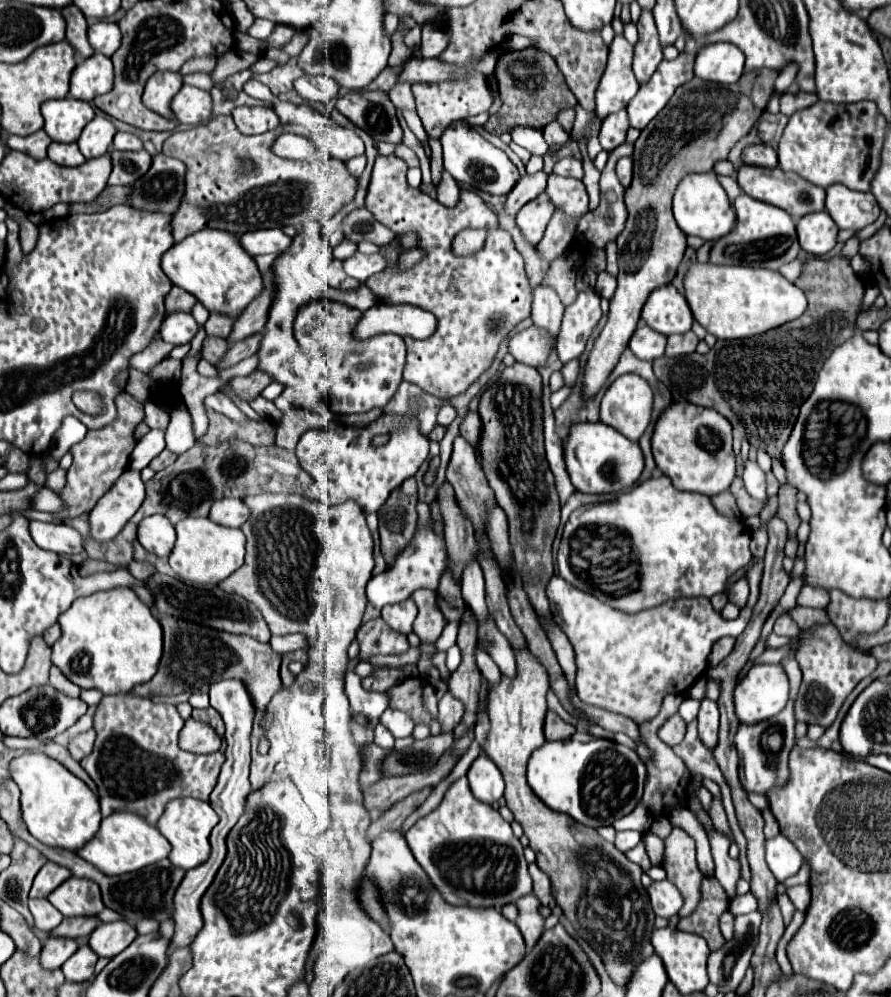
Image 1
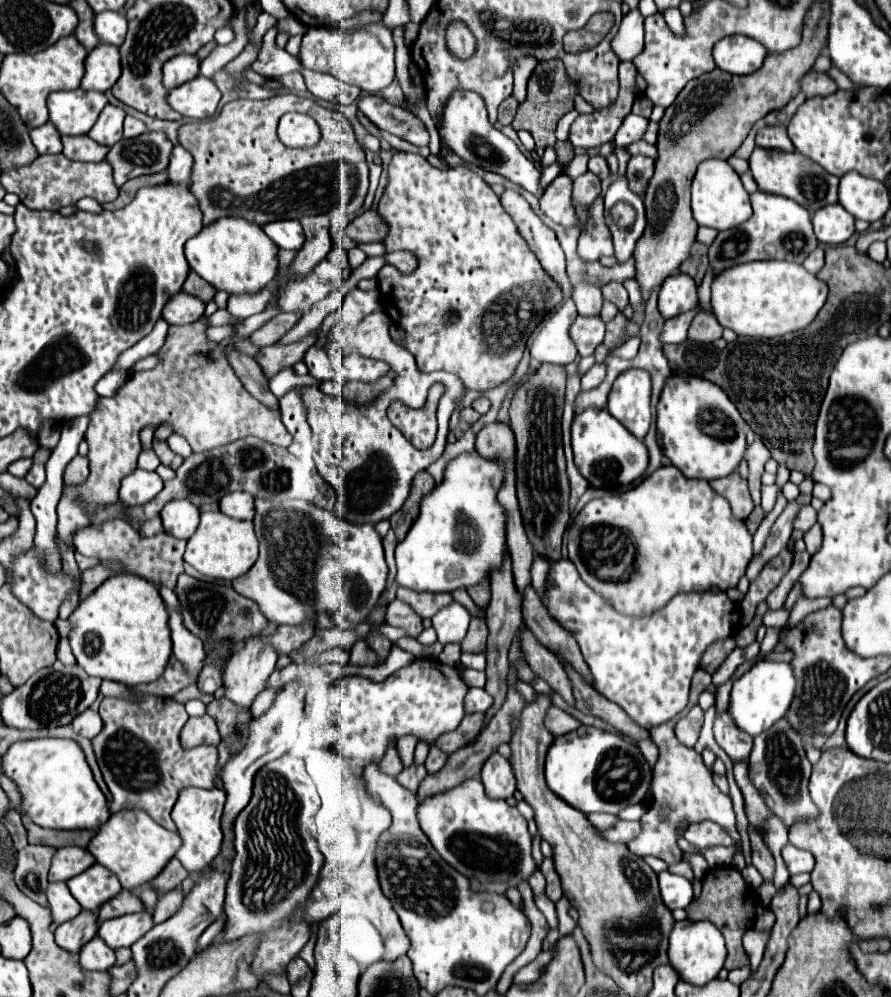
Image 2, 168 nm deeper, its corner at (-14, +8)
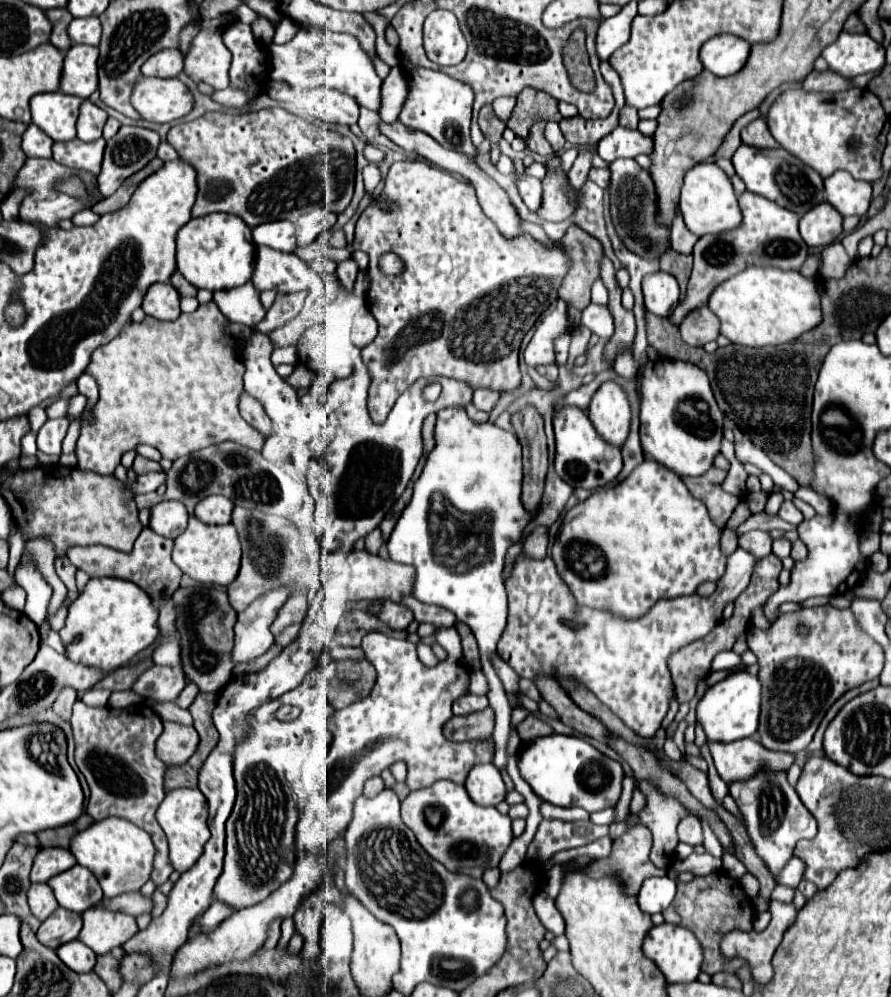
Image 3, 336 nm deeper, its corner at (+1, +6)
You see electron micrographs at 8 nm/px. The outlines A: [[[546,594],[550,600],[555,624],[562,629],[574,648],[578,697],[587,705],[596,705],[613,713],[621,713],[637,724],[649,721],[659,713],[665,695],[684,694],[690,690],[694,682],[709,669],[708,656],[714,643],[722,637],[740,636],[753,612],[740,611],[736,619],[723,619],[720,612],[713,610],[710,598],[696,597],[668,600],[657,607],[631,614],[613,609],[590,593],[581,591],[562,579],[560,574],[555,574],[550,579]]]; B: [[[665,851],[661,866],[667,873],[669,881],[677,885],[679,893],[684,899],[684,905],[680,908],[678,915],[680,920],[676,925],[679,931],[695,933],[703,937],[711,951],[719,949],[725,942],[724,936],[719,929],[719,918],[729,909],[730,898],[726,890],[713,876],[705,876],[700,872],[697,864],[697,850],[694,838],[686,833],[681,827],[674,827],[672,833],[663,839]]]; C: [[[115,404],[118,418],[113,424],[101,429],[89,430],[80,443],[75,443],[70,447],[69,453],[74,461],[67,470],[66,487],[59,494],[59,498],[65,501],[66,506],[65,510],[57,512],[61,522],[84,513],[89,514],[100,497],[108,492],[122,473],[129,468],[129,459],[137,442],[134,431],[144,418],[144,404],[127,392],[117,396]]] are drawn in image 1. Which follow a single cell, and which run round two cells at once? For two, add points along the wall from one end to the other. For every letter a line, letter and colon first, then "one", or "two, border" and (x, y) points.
A: one
B: two, border (704, 875), (700, 882), (700, 899), (696, 907), (692, 912), (681, 918)
C: one

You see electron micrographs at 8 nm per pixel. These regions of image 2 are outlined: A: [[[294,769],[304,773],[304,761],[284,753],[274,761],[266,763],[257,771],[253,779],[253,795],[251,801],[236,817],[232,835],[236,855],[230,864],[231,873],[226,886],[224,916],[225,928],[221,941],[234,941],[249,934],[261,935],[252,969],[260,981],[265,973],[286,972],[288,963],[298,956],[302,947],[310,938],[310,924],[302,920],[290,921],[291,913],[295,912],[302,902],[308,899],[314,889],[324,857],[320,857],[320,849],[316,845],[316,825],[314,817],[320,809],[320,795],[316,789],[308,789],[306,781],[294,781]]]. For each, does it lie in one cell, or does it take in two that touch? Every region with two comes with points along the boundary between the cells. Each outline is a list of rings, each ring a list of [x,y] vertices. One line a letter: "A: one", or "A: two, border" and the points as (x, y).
A: one

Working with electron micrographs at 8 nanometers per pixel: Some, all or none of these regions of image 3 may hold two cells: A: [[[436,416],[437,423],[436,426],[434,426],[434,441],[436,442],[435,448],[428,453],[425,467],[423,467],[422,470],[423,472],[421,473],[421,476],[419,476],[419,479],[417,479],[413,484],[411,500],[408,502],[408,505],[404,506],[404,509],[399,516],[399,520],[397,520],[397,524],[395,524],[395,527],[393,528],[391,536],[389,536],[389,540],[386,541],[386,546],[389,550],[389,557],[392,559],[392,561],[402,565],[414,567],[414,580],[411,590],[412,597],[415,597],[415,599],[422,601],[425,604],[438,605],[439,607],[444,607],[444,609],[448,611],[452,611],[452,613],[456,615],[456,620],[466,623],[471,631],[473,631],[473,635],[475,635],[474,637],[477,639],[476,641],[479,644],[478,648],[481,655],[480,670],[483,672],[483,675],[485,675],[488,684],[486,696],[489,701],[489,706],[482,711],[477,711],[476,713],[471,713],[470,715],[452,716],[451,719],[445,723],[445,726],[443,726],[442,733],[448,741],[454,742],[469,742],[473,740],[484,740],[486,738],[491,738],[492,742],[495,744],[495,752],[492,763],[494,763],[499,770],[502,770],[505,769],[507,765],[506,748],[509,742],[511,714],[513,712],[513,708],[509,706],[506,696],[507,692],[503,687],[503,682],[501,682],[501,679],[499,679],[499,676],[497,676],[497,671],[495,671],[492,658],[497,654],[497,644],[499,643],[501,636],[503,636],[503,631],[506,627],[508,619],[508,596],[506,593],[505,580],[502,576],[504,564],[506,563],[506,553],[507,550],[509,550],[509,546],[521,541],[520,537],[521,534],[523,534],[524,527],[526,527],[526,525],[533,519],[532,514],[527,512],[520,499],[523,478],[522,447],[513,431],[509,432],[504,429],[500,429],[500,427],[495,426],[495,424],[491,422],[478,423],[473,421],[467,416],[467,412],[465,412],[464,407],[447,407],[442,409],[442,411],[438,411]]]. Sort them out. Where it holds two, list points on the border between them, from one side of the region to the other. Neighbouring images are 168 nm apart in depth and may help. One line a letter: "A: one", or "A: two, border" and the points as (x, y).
A: two, border (489, 706), (493, 711), (491, 737)

